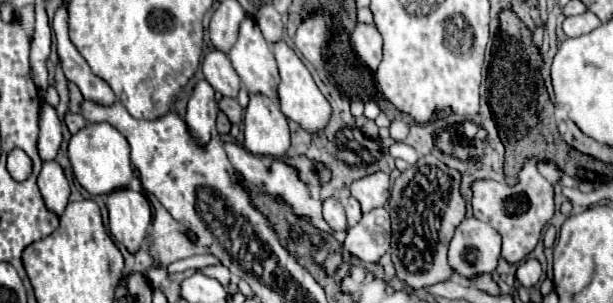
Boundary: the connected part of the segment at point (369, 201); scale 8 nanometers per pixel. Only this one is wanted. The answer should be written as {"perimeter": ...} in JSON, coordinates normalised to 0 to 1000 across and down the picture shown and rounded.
{"perimeter":[[[628,564],[605,571],[573,604],[573,644],[589,670],[592,703],[625,683],[635,657],[635,578]]]}

